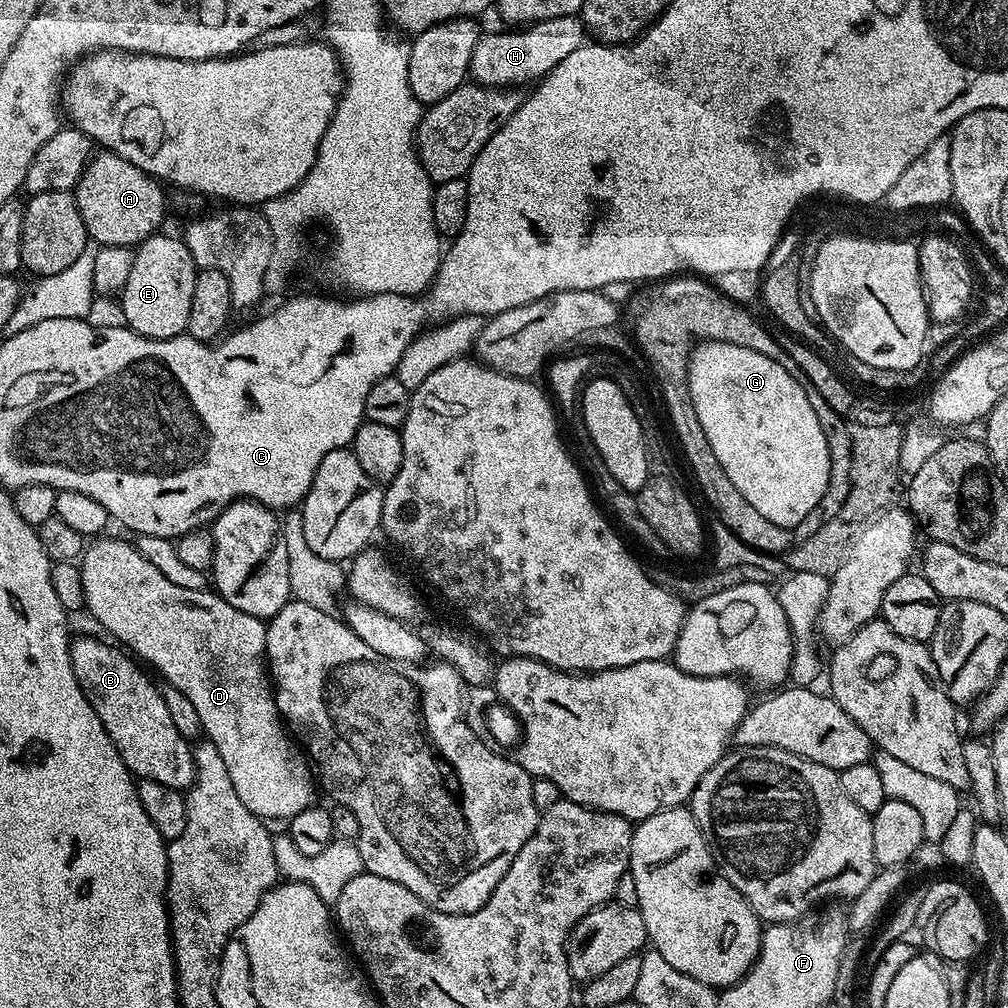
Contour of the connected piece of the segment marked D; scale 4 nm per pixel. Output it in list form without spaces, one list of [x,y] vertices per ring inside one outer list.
[[[93,539],[83,549],[78,564],[86,612],[113,636],[113,641],[121,640],[116,642],[133,657],[143,661],[149,669],[157,668],[164,675],[163,683],[167,687],[182,690],[182,694],[194,702],[203,735],[218,746],[218,754],[222,754],[222,762],[226,762],[226,771],[230,773],[230,782],[234,782],[234,790],[238,790],[238,798],[242,798],[246,810],[268,822],[287,822],[302,814],[302,810],[313,807],[318,793],[313,769],[276,708],[274,688],[266,671],[264,647],[268,639],[265,621],[242,614],[242,610],[234,610],[234,606],[217,596],[215,591],[182,590],[182,586],[174,586],[170,578],[163,577],[150,562],[146,562],[146,558],[142,558],[133,543],[104,539]]]

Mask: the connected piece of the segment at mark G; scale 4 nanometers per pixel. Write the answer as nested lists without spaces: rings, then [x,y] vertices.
[[[705,340],[697,343],[688,357],[688,398],[692,413],[696,415],[696,421],[702,426],[702,434],[706,434],[706,442],[710,450],[714,450],[714,458],[718,458],[726,478],[730,478],[730,482],[738,486],[742,498],[746,498],[746,502],[750,502],[750,506],[754,506],[758,514],[762,514],[780,527],[793,529],[815,510],[827,490],[827,482],[830,479],[830,451],[827,449],[826,436],[821,423],[818,422],[818,417],[810,406],[801,377],[792,368],[782,366],[776,360],[766,358],[766,354],[758,350],[750,350],[746,346],[738,346],[725,340]]]

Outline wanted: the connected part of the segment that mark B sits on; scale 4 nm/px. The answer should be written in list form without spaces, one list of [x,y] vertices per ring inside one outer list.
[[[80,636],[77,640],[75,637],[71,641],[70,662],[74,666],[78,686],[82,686],[82,694],[86,694],[90,706],[94,706],[94,714],[98,714],[102,726],[106,726],[106,734],[110,734],[110,742],[118,750],[122,762],[126,762],[133,777],[140,780],[153,780],[160,782],[162,786],[179,790],[191,788],[192,781],[196,778],[194,752],[189,741],[170,719],[170,710],[166,710],[163,691],[152,685],[151,678],[144,674],[145,669],[127,651],[111,643],[108,644],[103,644],[92,636]]]

